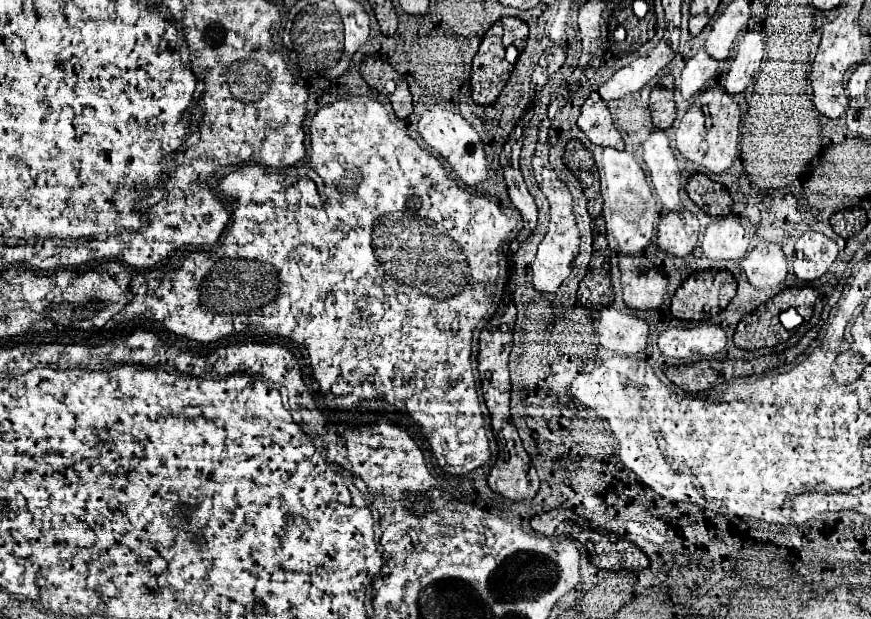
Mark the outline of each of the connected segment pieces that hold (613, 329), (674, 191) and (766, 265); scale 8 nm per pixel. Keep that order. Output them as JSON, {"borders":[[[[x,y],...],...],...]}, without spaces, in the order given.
{"borders":[[[[602,307],[598,311],[598,343],[618,355],[638,355],[648,343],[648,323],[614,307]]],[[[656,129],[644,141],[644,161],[650,169],[654,189],[666,209],[674,209],[680,201],[680,167],[664,131]]],[[[760,243],[740,263],[750,285],[762,291],[780,287],[788,277],[786,255],[776,243]]]]}

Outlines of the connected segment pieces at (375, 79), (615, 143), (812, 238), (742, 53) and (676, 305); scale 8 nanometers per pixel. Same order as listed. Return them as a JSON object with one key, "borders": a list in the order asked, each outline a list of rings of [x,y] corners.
{"borders":[[[[372,55],[362,57],[360,69],[364,81],[390,99],[398,119],[406,119],[412,115],[412,93],[400,73],[396,73],[388,63]]],[[[592,93],[590,99],[582,105],[582,113],[578,117],[578,127],[592,143],[596,143],[600,147],[624,149],[624,139],[612,123],[606,101],[598,93]]],[[[816,231],[804,233],[796,243],[794,275],[802,281],[814,281],[822,277],[838,257],[838,245]]],[[[746,31],[738,41],[736,55],[726,75],[726,93],[740,99],[754,85],[758,67],[762,67],[762,35],[758,31]]],[[[696,271],[672,297],[670,311],[676,319],[706,321],[716,317],[736,295],[736,281],[730,271]]]]}

